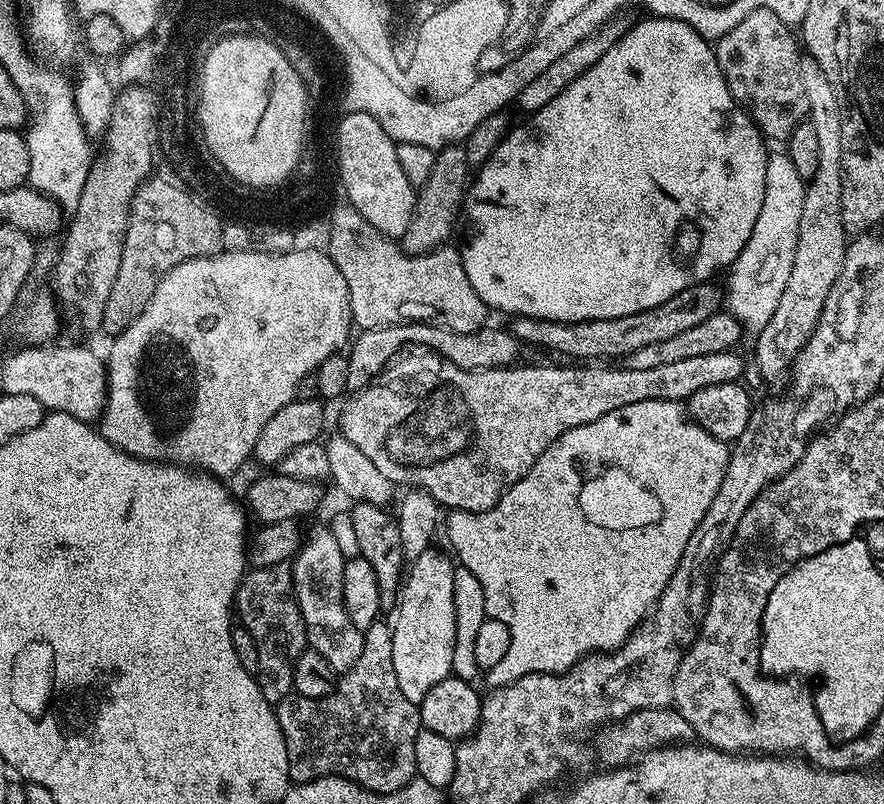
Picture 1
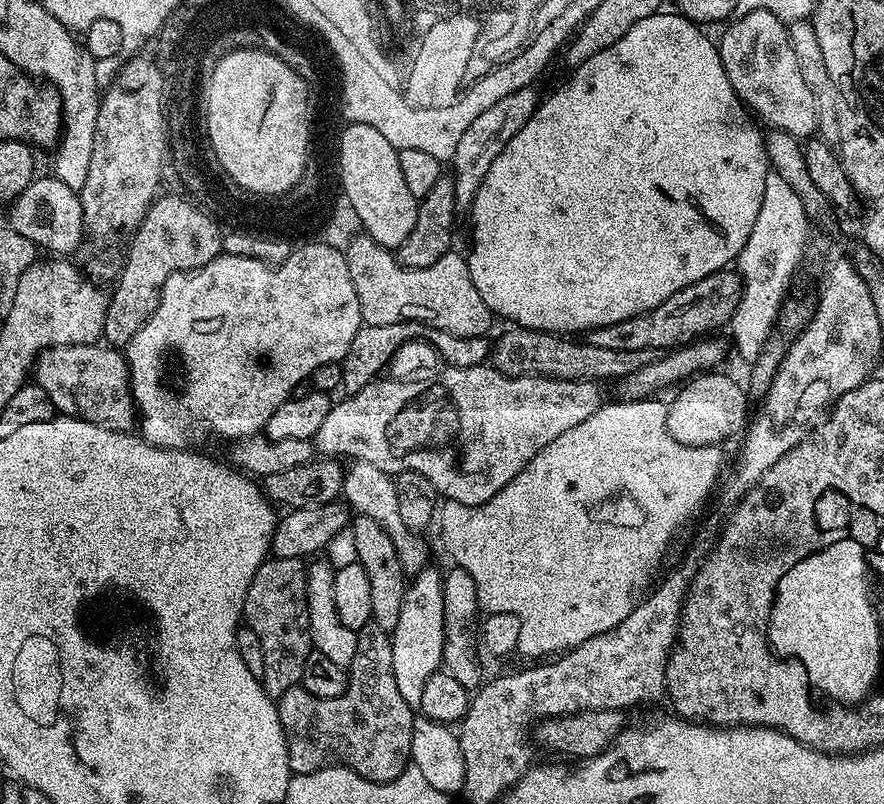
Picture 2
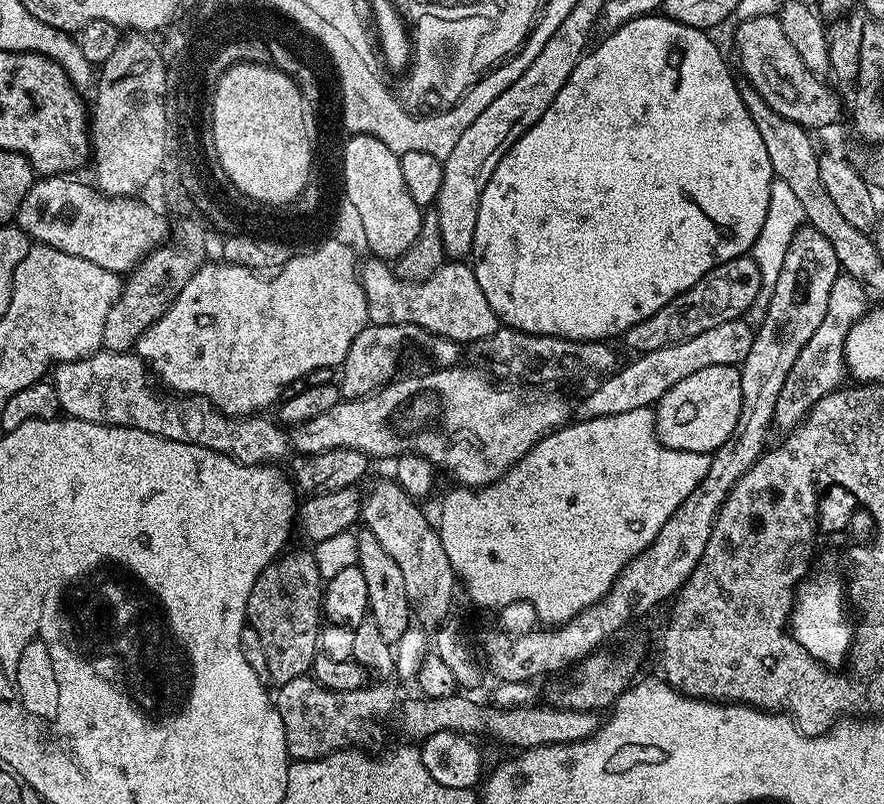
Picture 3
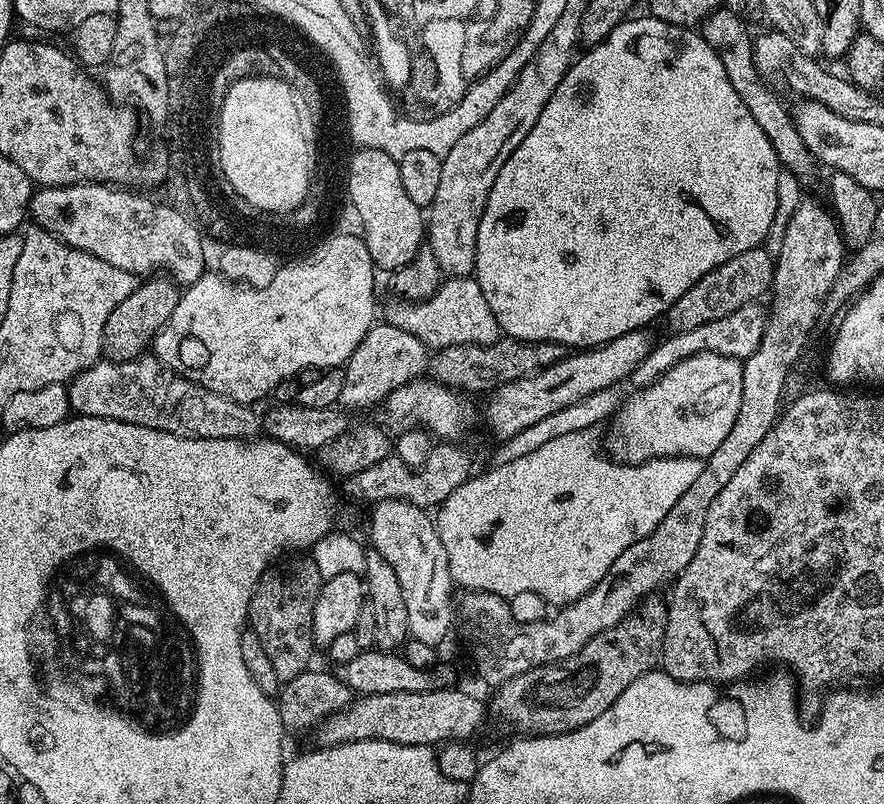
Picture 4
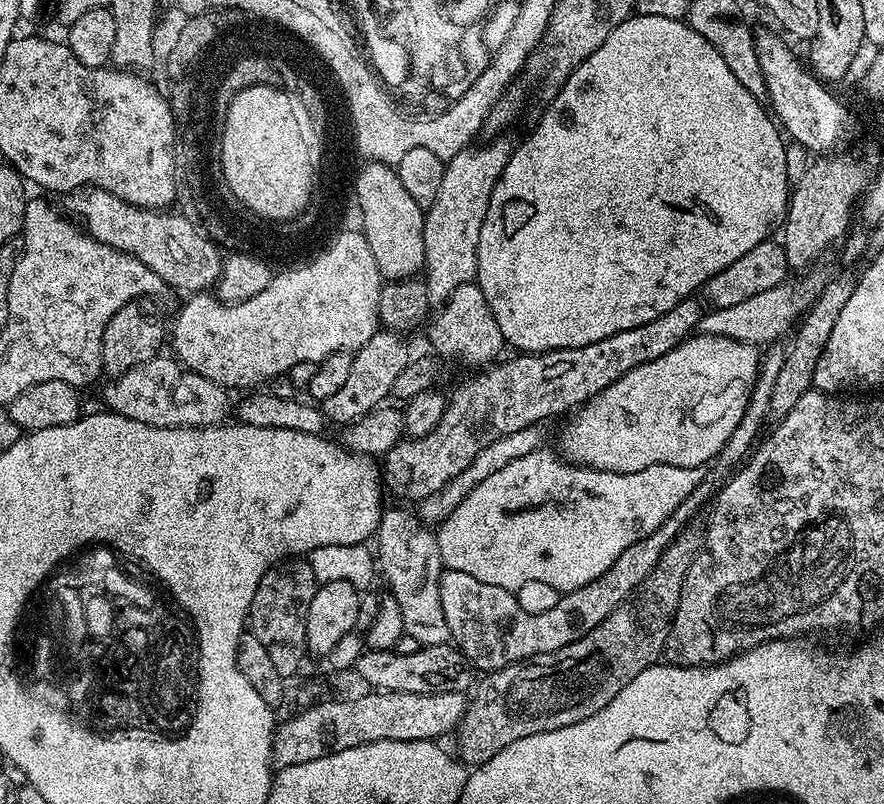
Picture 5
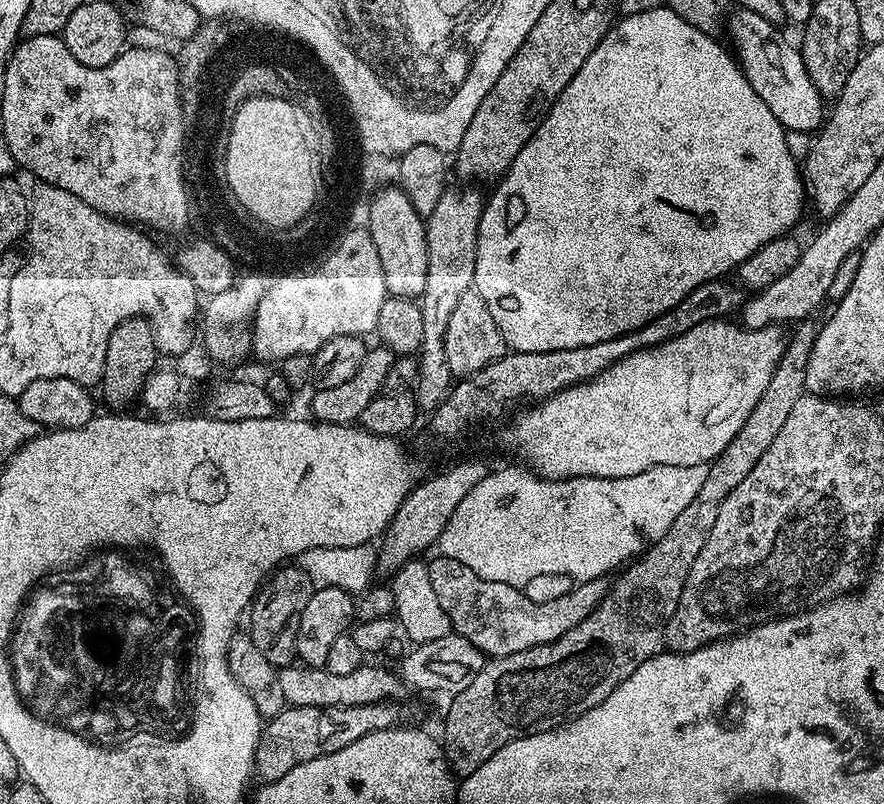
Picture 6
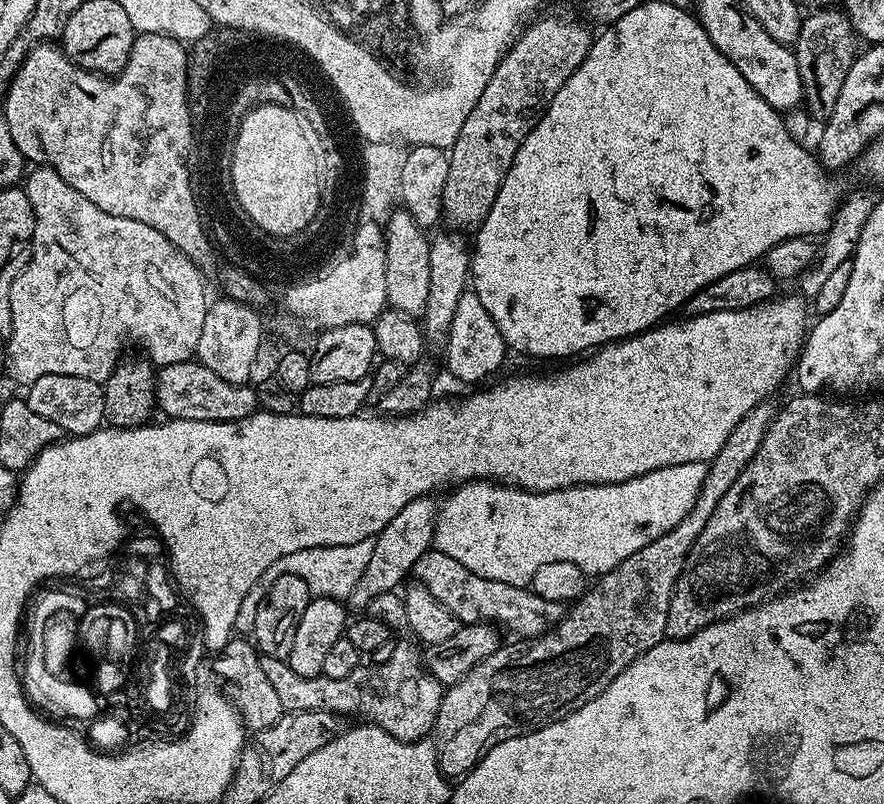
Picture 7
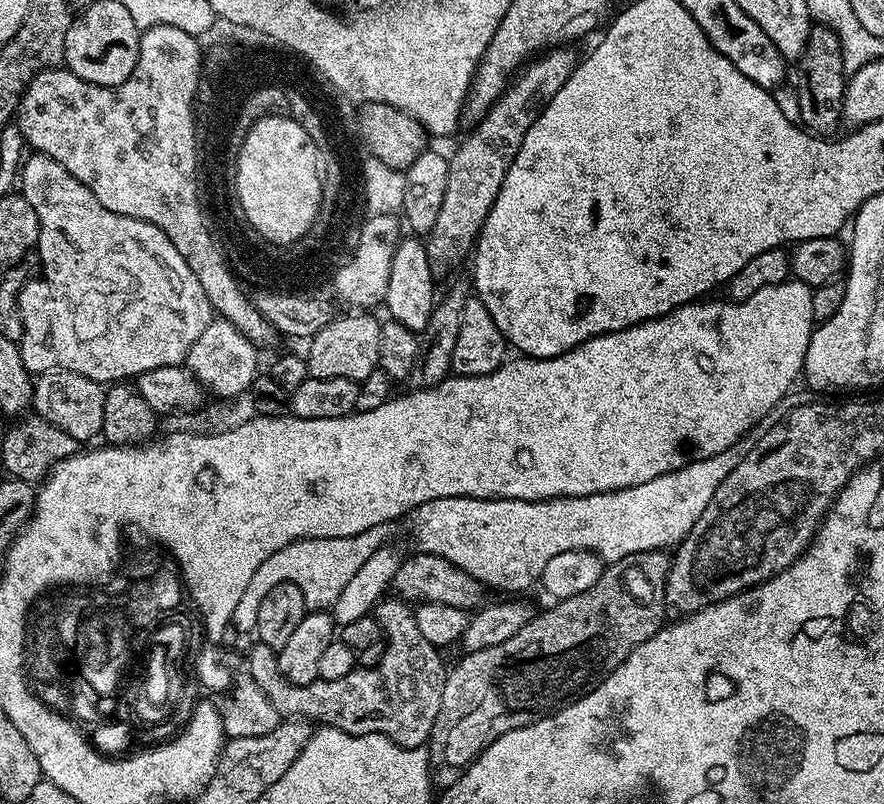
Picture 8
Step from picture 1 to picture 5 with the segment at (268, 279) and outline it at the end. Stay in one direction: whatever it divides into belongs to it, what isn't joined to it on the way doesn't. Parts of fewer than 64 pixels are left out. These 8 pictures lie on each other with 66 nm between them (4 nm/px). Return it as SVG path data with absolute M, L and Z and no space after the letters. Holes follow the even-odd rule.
M363 232L354 236L344 236L344 240L340 240L340 244L336 244L336 248L332 248L328 252L328 256L320 256L320 260L316 260L316 268L304 268L304 272L292 272L292 276L275 276L272 281L265 286L258 294L249 296L246 300L238 300L235 302L222 302L221 297L216 294L192 294L187 297L188 300L180 308L180 313L176 316L176 321L170 324L170 348L174 351L176 360L182 362L184 368L197 372L203 378L208 378L211 382L220 384L227 390L233 388L248 388L244 390L252 390L257 387L259 380L268 382L273 376L282 375L289 372L291 367L298 362L312 362L319 364L325 360L330 354L335 352L352 352L362 347L366 342L370 342L370 338L374 338L374 334L381 327L380 315L378 314L378 294L382 287L382 277L378 270L378 262L374 262L374 254L370 250L370 242L366 242Z

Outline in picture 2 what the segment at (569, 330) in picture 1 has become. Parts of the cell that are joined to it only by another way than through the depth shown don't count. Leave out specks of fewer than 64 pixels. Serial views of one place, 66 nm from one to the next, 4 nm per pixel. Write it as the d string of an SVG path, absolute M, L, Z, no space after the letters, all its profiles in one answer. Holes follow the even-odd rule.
M725 270L715 272L666 298L662 306L654 306L654 310L638 314L634 318L626 318L622 322L614 322L610 326L593 328L587 333L586 342L590 346L602 346L609 350L661 350L679 349L701 338L707 337L711 328L720 328L731 321L734 310L738 310L738 302L742 298L743 282L739 271Z

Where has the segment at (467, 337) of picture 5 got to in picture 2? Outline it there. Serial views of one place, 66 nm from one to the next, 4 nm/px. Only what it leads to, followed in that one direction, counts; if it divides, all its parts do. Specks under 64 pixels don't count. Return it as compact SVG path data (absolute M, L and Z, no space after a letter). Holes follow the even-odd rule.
M367 234L354 237L344 252L346 266L350 270L350 282L354 282L354 294L358 294L360 319L370 326L390 326L391 324L428 324L438 330L446 330L455 336L487 337L488 327L494 321L494 314L482 302L482 294L474 287L474 278L470 278L468 261L459 251L446 253L434 266L425 268L404 268L397 262L395 255L381 244L375 244Z

